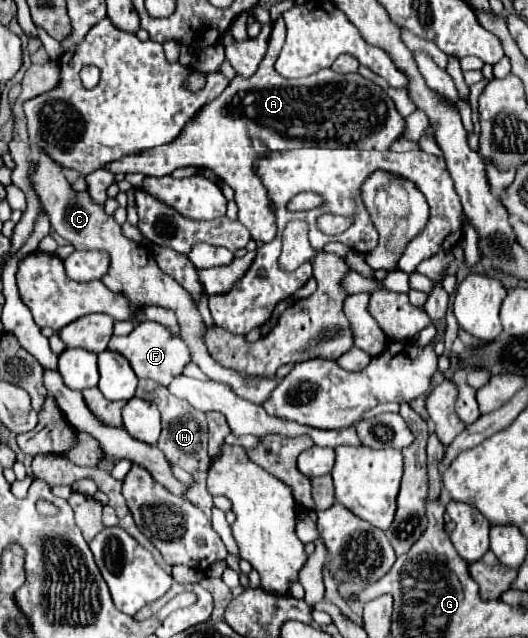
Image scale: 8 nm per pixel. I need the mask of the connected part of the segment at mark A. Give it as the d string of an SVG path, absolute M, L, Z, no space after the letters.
M280 16L273 23L267 55L253 77L243 79L237 75L225 93L189 121L185 133L181 133L177 141L161 145L161 149L149 149L149 153L141 153L141 157L113 161L113 165L105 167L114 175L141 173L147 177L165 177L179 167L209 169L235 191L239 221L249 229L251 237L263 243L271 241L275 237L275 217L269 209L265 189L261 189L261 181L253 177L253 161L261 157L261 153L299 147L355 147L385 151L405 129L405 119L397 113L389 95L359 73L341 75L333 69L323 69L307 79L281 77L273 65L285 38L285 22Z

